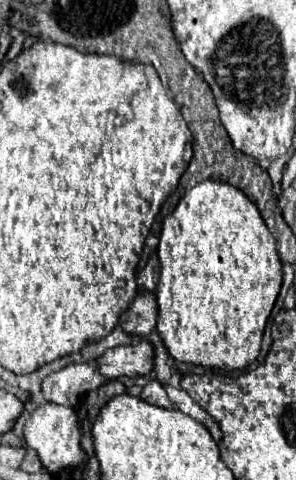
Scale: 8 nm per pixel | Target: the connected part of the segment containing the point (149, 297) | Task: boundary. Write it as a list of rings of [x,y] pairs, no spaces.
[[[139,288],[133,304],[127,308],[127,312],[121,316],[123,330],[129,334],[147,336],[155,328],[157,322],[157,300],[155,294],[149,290]]]

